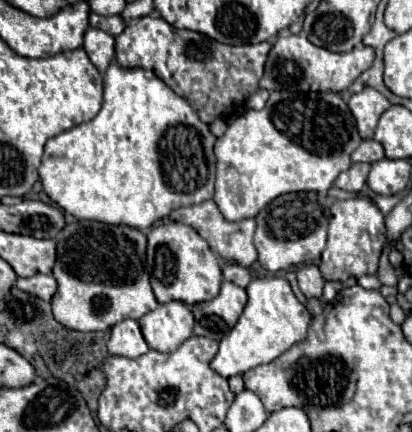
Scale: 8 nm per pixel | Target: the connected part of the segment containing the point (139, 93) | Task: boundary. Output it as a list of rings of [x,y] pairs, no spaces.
[[[113,62],[107,72],[105,72],[105,90],[107,90],[107,100],[101,106],[99,114],[89,120],[83,122],[79,126],[73,126],[71,130],[65,130],[57,136],[53,136],[51,140],[47,140],[45,144],[45,154],[39,166],[39,176],[41,176],[41,184],[45,194],[59,206],[63,208],[67,214],[75,216],[77,220],[97,220],[103,224],[127,224],[131,228],[149,228],[153,226],[157,220],[169,216],[173,210],[181,208],[181,206],[191,206],[191,204],[201,204],[203,200],[211,200],[213,198],[213,184],[215,184],[215,154],[213,154],[213,144],[215,144],[215,136],[209,132],[209,126],[203,124],[197,116],[197,112],[189,106],[189,102],[181,96],[177,96],[163,80],[159,80],[153,70],[143,70],[143,68],[133,68],[133,70],[123,70],[117,62]]]

